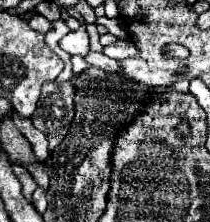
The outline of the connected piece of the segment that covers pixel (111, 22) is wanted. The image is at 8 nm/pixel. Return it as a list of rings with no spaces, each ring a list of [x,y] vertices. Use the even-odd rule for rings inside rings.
[[[102,16],[96,20],[95,24],[102,24],[106,26],[108,32],[118,37],[118,39],[124,39],[121,37],[128,36],[127,25],[120,17],[118,17],[117,19],[109,19],[105,16]]]

